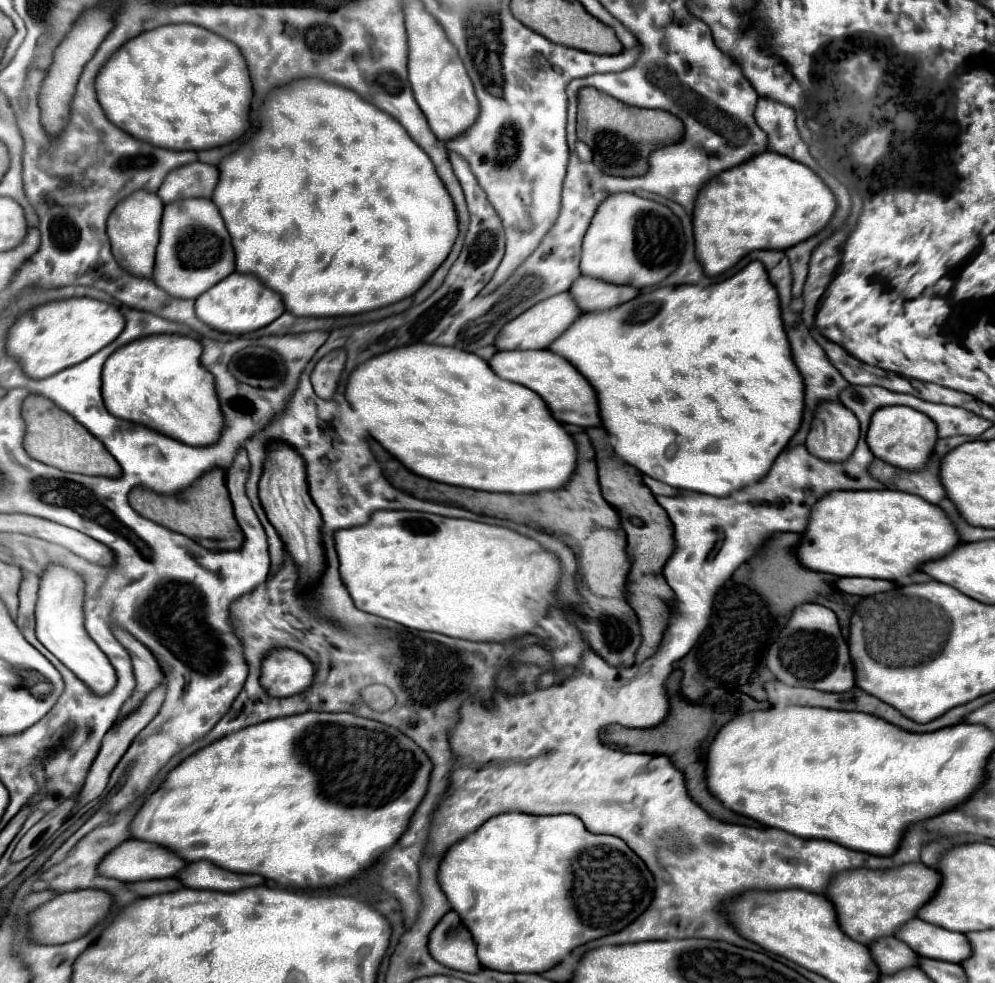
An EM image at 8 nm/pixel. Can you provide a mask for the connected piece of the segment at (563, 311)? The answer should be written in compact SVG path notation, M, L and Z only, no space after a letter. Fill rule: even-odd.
M568 292L554 294L552 298L546 298L544 302L538 302L536 306L524 310L520 318L514 318L500 330L500 338L496 338L494 346L496 350L540 350L548 348L550 342L554 342L576 318L580 316L580 308L576 302L572 302L572 296Z

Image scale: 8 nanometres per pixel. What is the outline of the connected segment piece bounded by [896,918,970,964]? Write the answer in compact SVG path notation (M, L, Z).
M920 918L908 922L896 938L906 942L912 950L916 950L916 954L934 960L958 964L970 956L970 944L964 934L944 930L942 926L932 926Z

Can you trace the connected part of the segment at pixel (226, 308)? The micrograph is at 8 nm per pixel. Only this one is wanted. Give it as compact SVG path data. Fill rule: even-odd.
M234 272L228 278L220 280L216 286L206 290L200 298L196 298L196 316L214 330L228 334L246 334L254 332L270 322L274 322L284 312L284 302L280 294L268 290L254 274Z

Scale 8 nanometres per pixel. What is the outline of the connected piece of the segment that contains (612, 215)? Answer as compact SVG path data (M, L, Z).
M618 192L604 198L596 208L596 214L582 240L580 270L586 276L596 276L610 284L630 284L636 288L644 288L660 284L670 272L674 272L676 266L680 264L682 252L684 252L684 234L680 232L680 220L668 206L648 198L640 198L632 192Z

